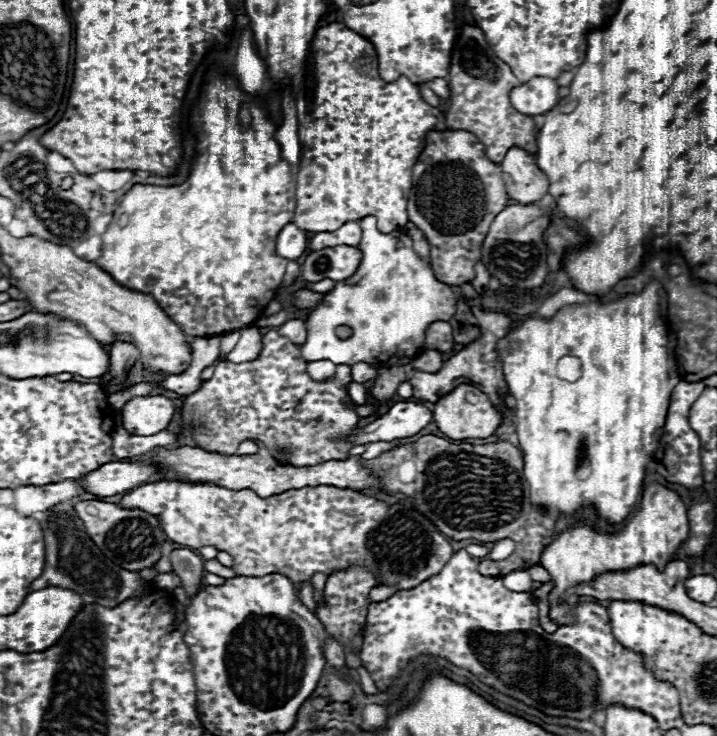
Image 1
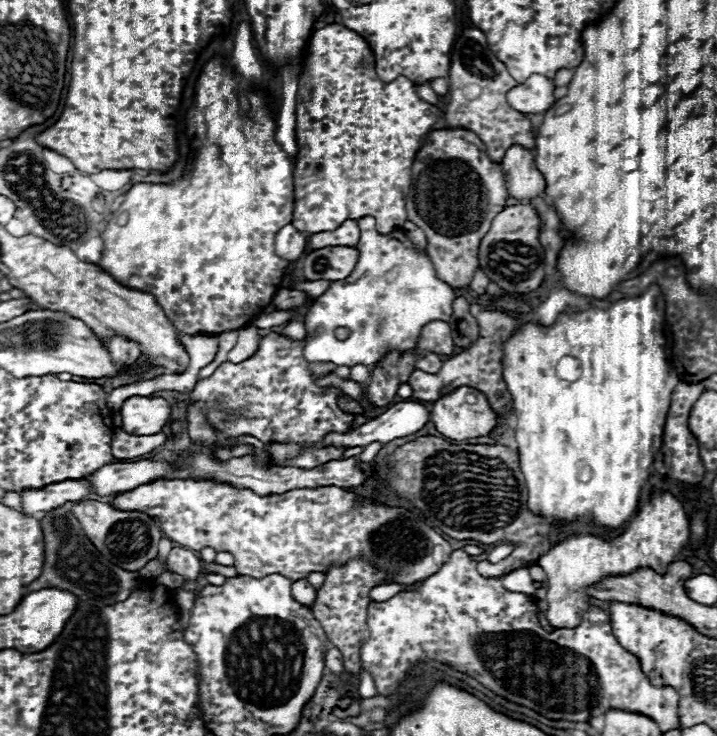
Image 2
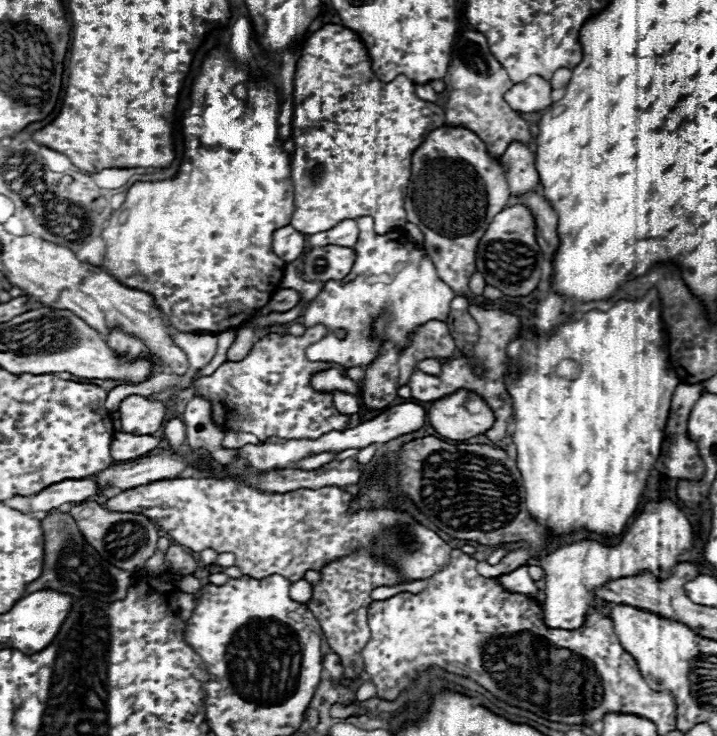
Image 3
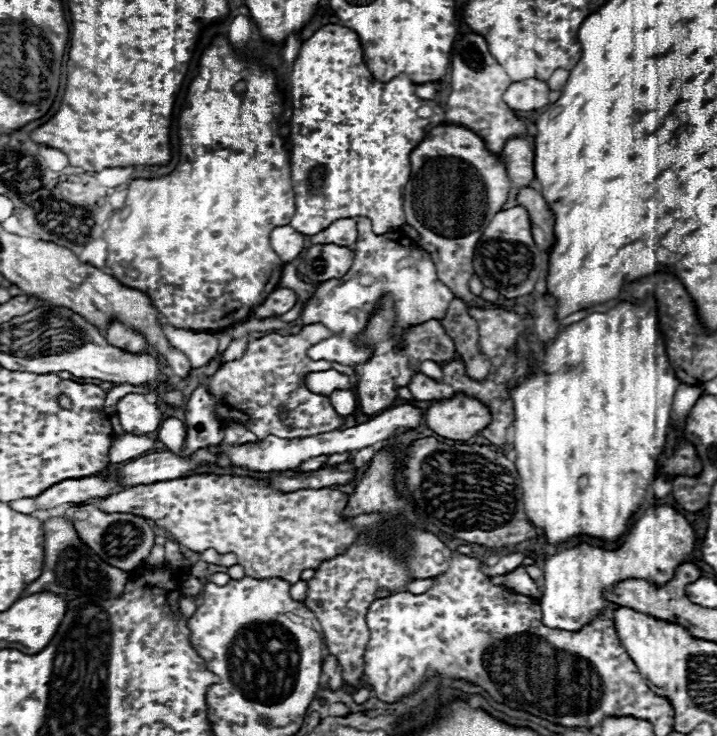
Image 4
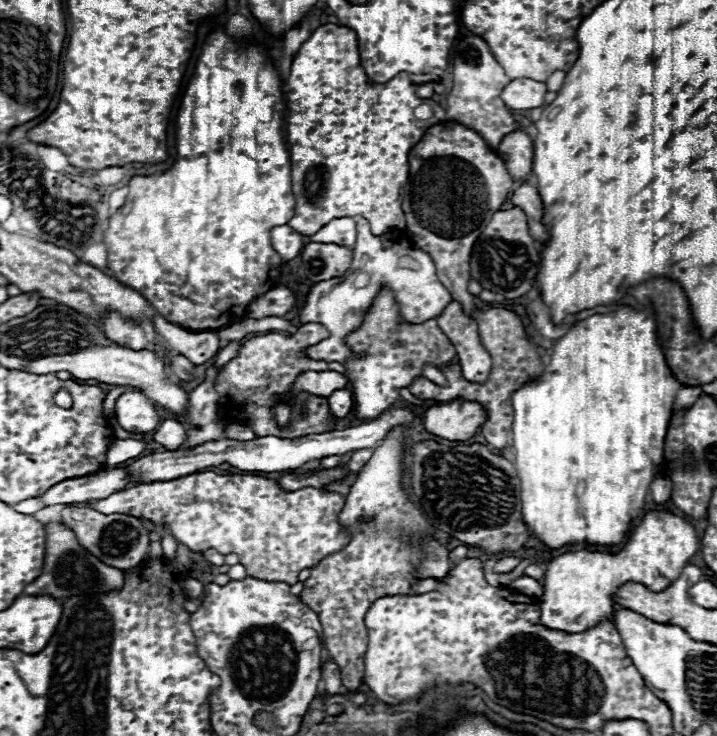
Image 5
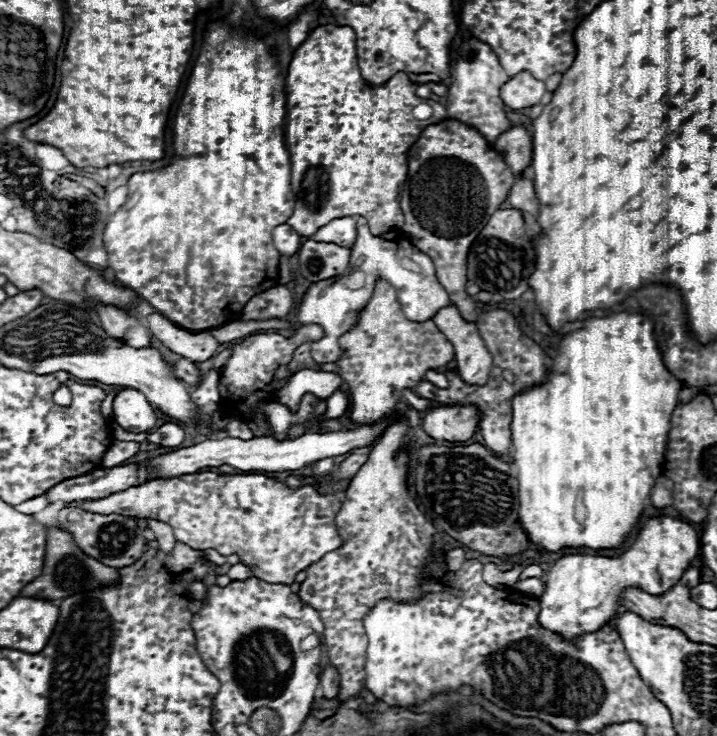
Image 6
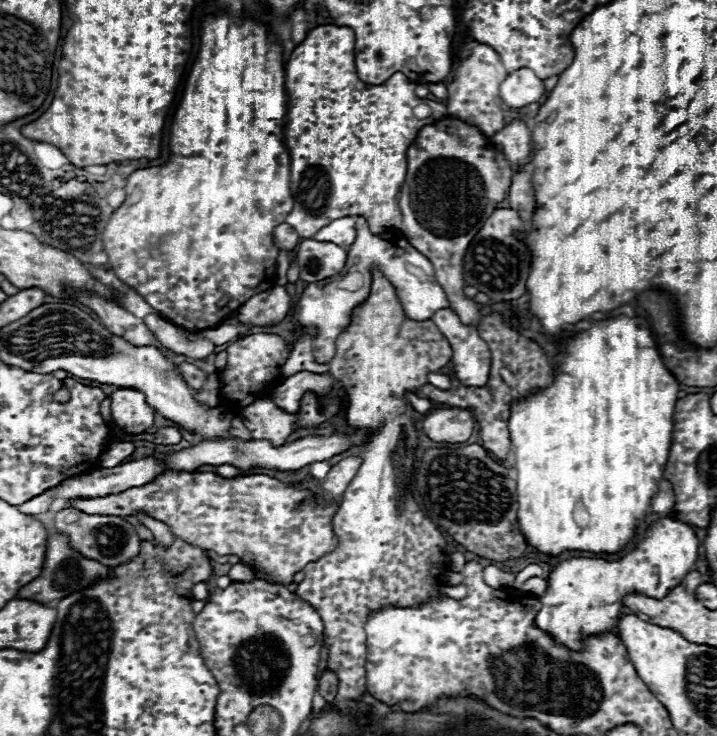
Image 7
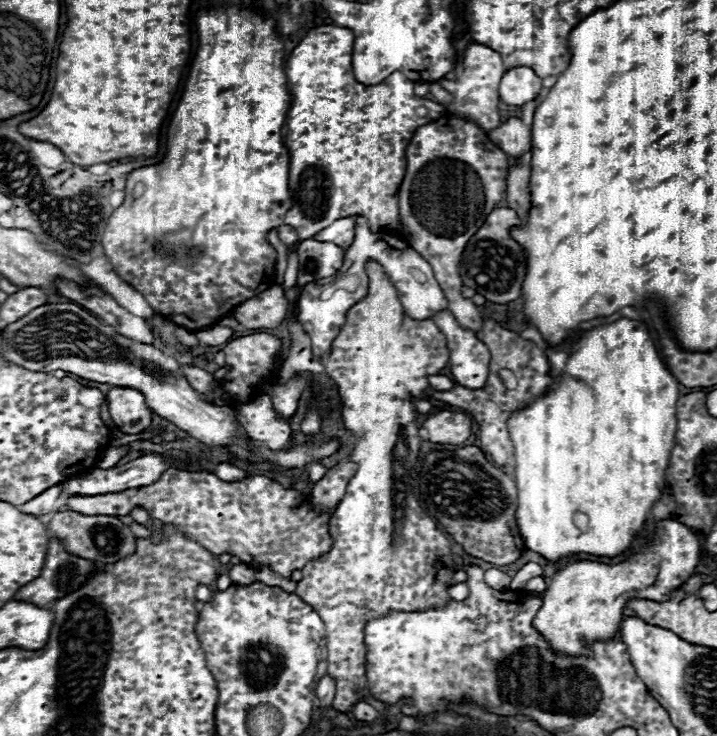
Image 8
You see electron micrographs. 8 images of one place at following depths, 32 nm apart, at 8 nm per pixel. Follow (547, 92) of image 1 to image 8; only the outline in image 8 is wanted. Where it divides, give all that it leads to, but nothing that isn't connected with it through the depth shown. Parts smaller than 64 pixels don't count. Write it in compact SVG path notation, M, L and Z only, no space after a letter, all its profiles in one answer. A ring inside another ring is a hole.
M516 66L504 72L498 84L498 96L502 102L512 106L522 106L538 96L542 90L542 80L526 66Z

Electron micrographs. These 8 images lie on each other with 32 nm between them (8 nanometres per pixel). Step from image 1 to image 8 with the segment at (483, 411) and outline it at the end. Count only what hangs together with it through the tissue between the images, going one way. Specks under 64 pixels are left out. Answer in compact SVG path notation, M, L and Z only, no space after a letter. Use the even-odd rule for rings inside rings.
M436 412L422 422L432 444L462 444L470 436L472 418L462 412Z

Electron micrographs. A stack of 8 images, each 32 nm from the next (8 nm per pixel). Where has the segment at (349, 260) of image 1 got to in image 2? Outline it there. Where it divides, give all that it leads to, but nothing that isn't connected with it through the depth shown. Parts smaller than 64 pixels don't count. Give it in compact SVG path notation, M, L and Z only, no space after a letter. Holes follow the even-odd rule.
M326 246L306 254L302 276L306 280L344 280L356 266L358 250L350 246Z

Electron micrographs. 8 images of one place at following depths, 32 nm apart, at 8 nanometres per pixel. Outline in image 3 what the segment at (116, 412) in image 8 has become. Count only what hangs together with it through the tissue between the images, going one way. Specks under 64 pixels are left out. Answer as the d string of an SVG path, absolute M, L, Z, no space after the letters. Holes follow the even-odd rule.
M138 394L126 396L120 402L118 412L120 412L122 430L132 432L136 436L158 432L164 424L164 416L166 416L164 402L160 402L160 400L150 402L146 396L138 396Z

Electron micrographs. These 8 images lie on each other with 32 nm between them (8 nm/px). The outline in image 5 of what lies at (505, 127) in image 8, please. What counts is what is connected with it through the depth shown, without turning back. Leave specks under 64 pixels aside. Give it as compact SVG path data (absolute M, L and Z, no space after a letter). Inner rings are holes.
M516 130L504 136L498 146L498 154L504 158L514 182L522 182L528 178L534 154L532 154L532 138L524 130Z

